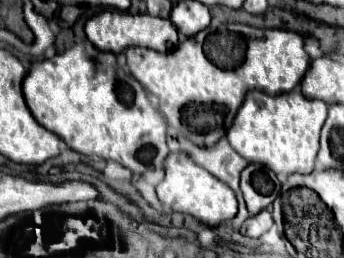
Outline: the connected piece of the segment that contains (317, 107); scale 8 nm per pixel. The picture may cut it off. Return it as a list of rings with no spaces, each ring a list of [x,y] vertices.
[[[300,88],[282,96],[268,96],[252,90],[246,94],[244,104],[240,106],[228,130],[228,142],[242,158],[252,164],[262,164],[284,174],[310,174],[314,170],[318,138],[326,120],[326,110],[328,106],[322,100],[304,98]]]

